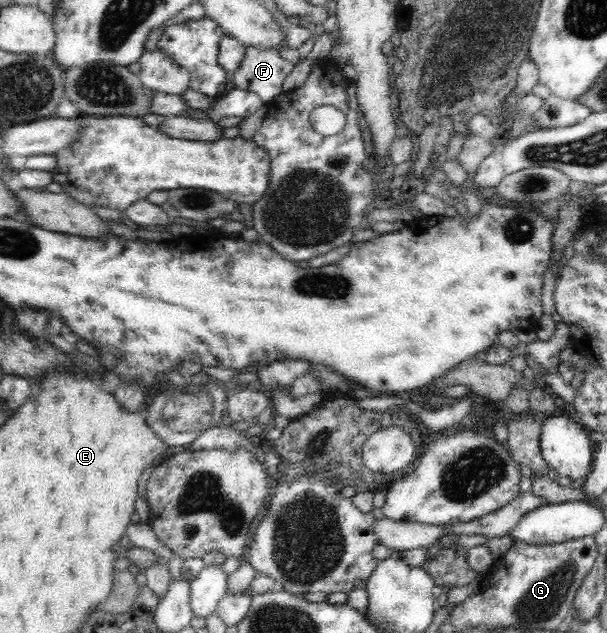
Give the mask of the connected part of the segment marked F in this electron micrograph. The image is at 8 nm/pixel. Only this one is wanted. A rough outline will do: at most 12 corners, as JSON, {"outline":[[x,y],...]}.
{"outline":[[246,47],[230,86],[269,105],[295,67],[277,51]]}

